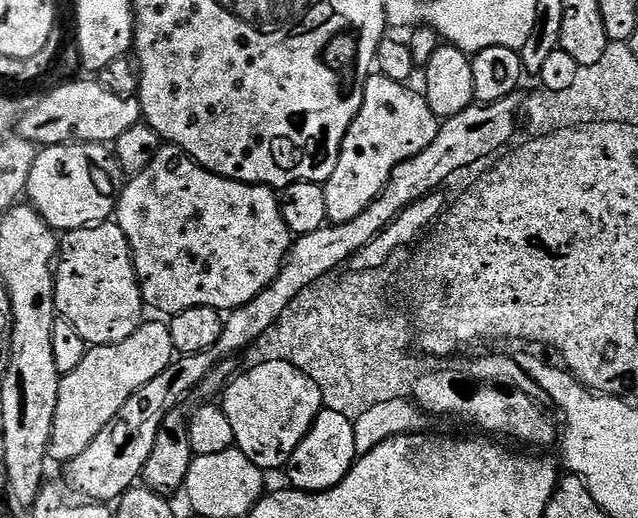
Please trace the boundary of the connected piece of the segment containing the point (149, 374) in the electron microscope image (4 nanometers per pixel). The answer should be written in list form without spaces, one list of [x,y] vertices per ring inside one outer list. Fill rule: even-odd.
[[[143,321],[136,332],[120,344],[87,349],[83,363],[59,379],[53,435],[47,450],[49,459],[65,464],[84,452],[124,406],[124,401],[164,372],[175,356],[170,328],[165,321]]]

